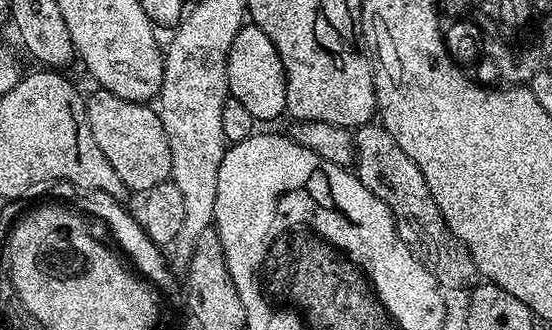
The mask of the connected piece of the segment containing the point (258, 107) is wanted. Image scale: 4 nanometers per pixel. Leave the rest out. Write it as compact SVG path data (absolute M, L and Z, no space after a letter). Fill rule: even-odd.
M249 22L235 34L227 54L227 82L229 95L239 98L239 103L253 115L254 121L277 120L286 115L287 82L283 62L267 34Z

